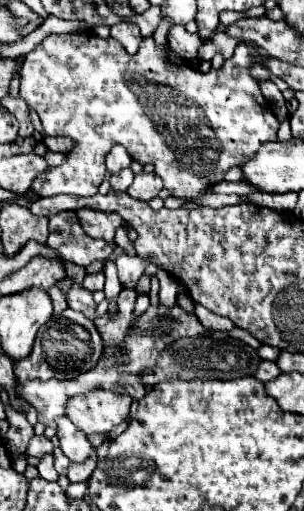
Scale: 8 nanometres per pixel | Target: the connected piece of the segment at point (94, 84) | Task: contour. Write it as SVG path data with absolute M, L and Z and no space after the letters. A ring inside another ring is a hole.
M82 31L82 33L68 33L68 35L48 35L38 47L34 47L24 61L22 67L22 79L20 79L20 97L32 107L36 109L36 113L42 119L42 127L46 135L60 135L60 137L68 137L74 141L74 147L66 153L66 161L60 167L52 167L48 171L44 171L42 175L38 175L38 179L34 179L30 191L38 193L40 197L52 197L58 193L68 193L68 195L80 195L80 197L88 197L88 195L96 195L98 187L102 183L102 175L104 175L104 157L106 153L112 149L112 145L122 145L128 149L128 153L132 155L134 161L138 163L154 163L154 173L164 181L166 189L174 189L172 193L176 197L190 197L190 195L202 195L204 189L208 185L220 183L224 173L230 167L242 165L246 159L250 159L266 141L276 141L276 131L278 131L278 119L270 107L270 103L264 99L258 81L248 73L248 67L254 61L250 59L250 45L238 45L234 57L230 57L228 61L224 61L224 65L220 69L210 69L208 73L198 73L192 63L188 63L186 59L182 59L176 51L172 51L168 45L160 47L154 43L154 37L144 37L140 51L138 51L138 63L134 61L132 55L128 55L116 39L100 39L96 33L92 31Z

